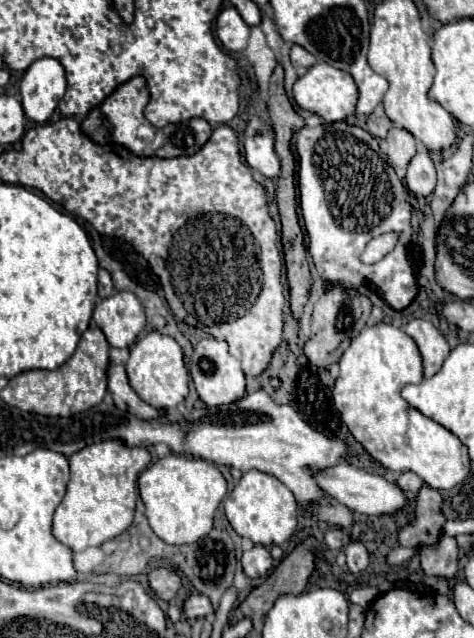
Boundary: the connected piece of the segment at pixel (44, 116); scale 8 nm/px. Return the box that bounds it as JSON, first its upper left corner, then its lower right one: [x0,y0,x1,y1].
[21,57,65,123]

